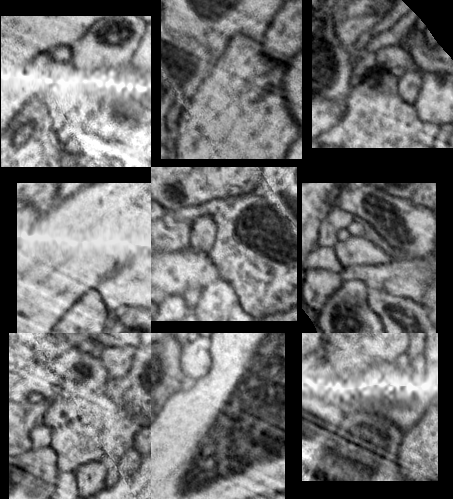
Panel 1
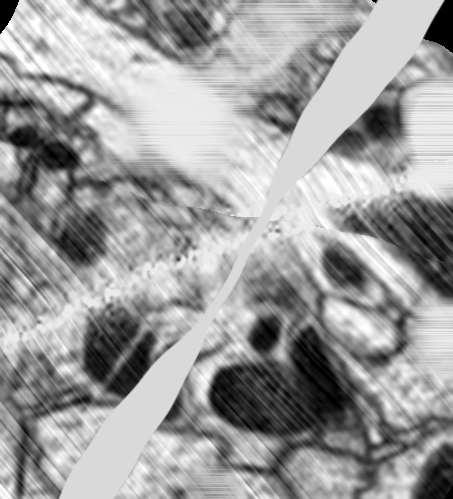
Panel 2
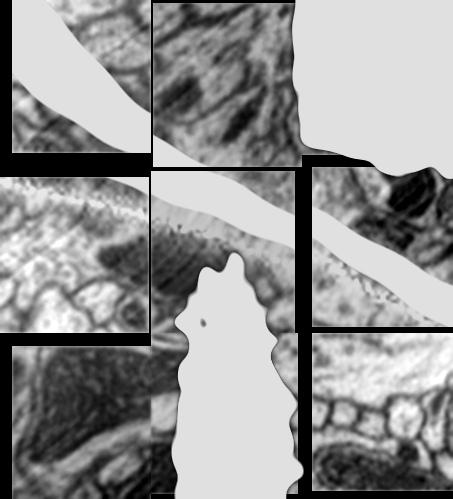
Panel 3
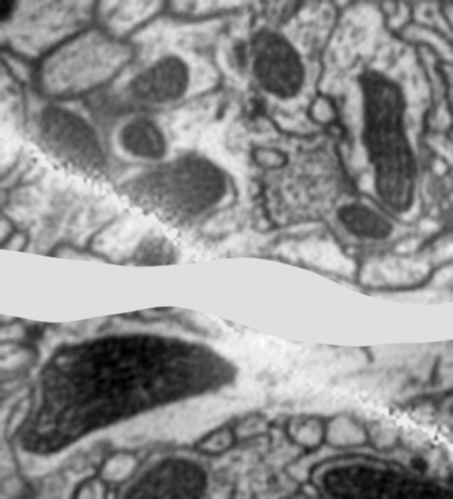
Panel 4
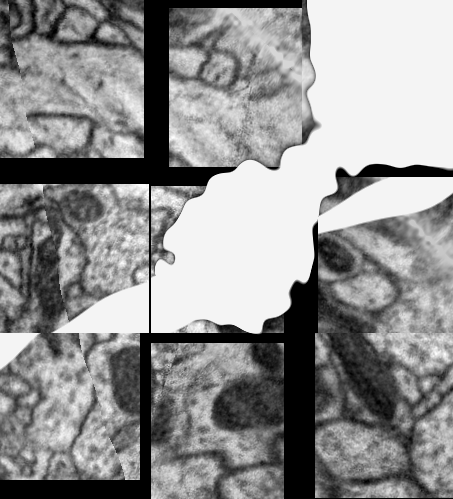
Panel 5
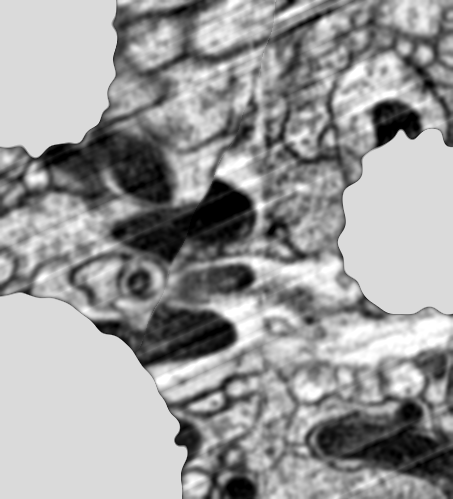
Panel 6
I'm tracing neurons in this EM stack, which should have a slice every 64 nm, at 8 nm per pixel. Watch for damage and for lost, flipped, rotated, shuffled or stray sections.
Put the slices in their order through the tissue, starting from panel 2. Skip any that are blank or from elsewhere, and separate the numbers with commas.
2, 1, 5, 4, 3, 6

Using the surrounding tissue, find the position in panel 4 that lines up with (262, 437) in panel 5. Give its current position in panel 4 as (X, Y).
(132, 60)

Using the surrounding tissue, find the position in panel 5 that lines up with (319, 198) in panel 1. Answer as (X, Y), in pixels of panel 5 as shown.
(19, 198)

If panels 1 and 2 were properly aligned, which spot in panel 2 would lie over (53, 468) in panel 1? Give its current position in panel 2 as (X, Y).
(211, 32)

